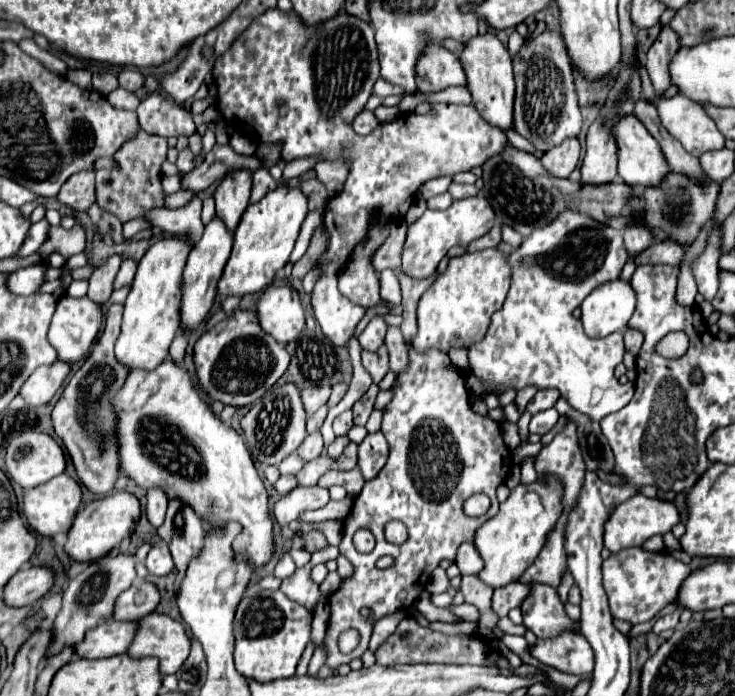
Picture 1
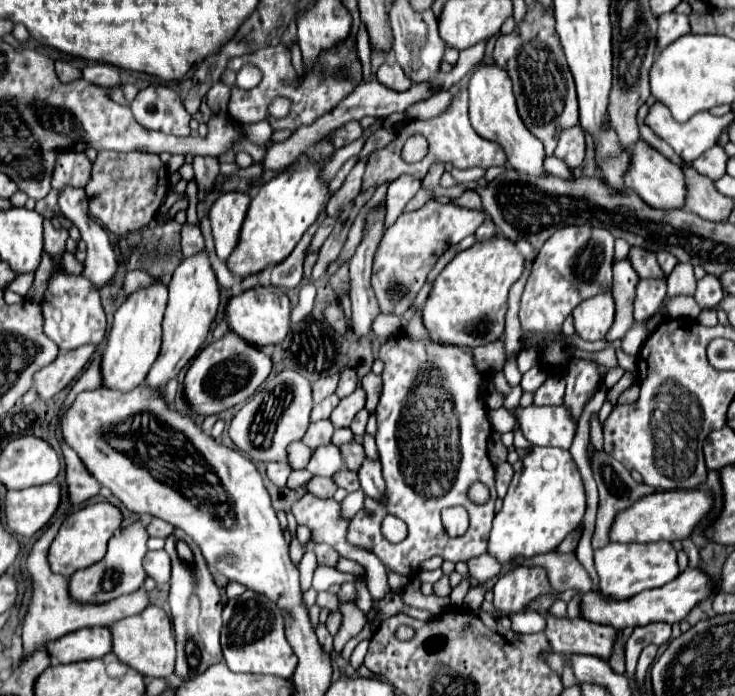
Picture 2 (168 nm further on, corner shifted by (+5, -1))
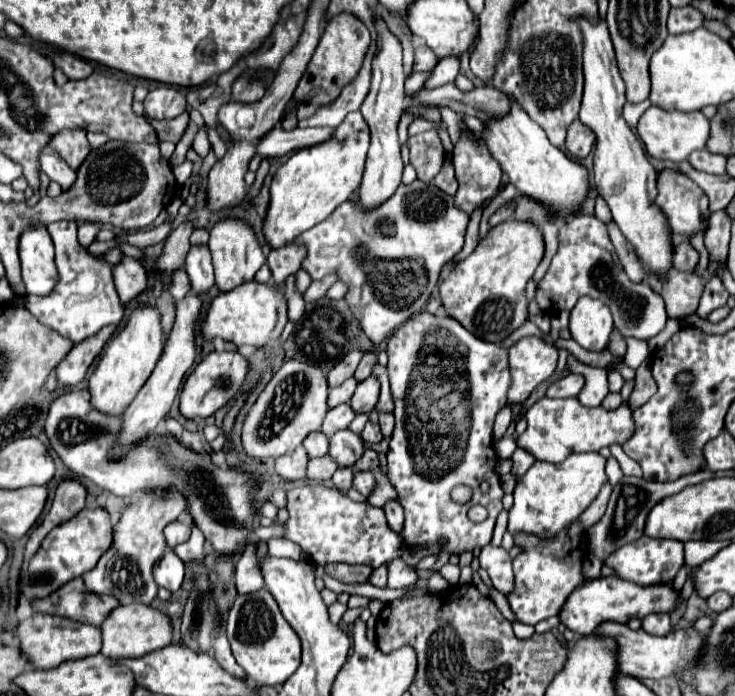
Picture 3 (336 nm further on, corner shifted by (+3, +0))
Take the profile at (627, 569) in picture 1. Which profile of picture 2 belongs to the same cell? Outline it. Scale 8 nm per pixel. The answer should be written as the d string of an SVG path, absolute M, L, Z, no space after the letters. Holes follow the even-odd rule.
M609 543L595 551L595 569L601 581L601 593L615 601L625 601L643 589L657 589L679 575L677 553L671 543Z

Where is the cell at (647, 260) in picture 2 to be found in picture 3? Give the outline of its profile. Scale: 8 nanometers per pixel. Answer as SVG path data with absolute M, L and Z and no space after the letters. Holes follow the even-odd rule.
M669 270L667 280L659 280L657 276L649 276L647 284L661 294L667 306L669 318L683 318L689 316L697 310L699 298L703 294L703 288L707 284L707 278L701 274L691 274L691 272L679 272L679 270Z

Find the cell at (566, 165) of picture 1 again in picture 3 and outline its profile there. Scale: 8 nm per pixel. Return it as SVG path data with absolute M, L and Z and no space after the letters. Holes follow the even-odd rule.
M573 120L571 126L569 126L569 132L567 132L567 152L573 156L573 158L585 158L591 148L593 148L593 142L595 142L595 134L593 130L589 130L587 126L583 126L581 120Z

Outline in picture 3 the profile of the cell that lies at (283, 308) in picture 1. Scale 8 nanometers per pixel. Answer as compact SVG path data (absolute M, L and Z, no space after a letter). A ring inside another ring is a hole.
M247 282L231 292L217 294L201 322L201 334L205 340L223 338L225 342L233 342L235 346L255 346L261 348L273 340L277 340L287 324L287 300L285 294L277 292L273 284Z

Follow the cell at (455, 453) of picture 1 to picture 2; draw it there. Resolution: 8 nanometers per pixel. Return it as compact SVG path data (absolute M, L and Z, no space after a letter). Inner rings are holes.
M405 335L387 339L379 349L379 357L385 363L385 371L383 393L377 405L375 439L383 465L385 501L365 497L363 511L349 521L347 541L375 553L389 573L415 577L421 563L433 555L459 563L487 551L497 493L495 467L487 451L493 429L485 417L485 403L481 399L485 375L475 369L469 349L411 341ZM477 481L485 483L491 491L491 499L483 505L467 497L469 487ZM453 505L463 505L471 519L465 537L457 539L451 539L441 525L441 511ZM385 515L395 515L407 523L407 539L399 545L391 545L381 535Z

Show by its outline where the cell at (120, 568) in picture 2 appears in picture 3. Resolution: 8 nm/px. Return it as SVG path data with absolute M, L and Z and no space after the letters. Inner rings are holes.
M171 486L163 492L145 492L139 500L133 500L125 506L123 516L113 526L113 544L111 548L101 556L97 566L83 574L85 586L89 592L95 594L111 594L121 604L151 604L157 598L157 588L153 580L153 564L161 558L161 554L167 548L165 542L165 526L173 520L179 520L183 512L187 510L187 498L171 490Z

